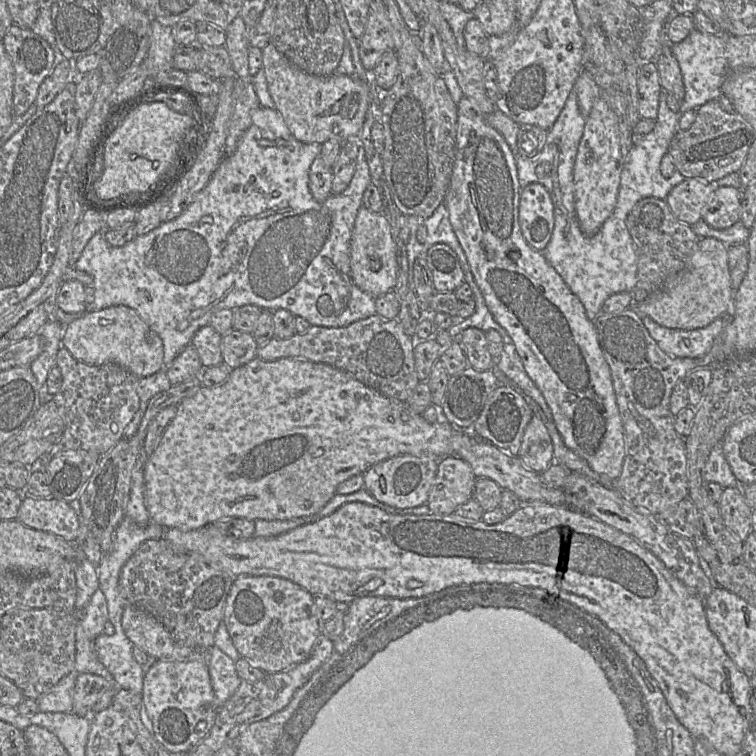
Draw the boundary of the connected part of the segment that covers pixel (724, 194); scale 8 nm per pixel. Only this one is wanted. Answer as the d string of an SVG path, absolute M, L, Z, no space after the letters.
M717 187L702 209L702 220L718 230L731 227L740 220L742 195L742 189Z

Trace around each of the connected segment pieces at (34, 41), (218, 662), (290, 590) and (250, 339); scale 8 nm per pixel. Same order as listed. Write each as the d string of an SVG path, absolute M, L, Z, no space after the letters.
M12 25L2 40L14 67L13 112L15 116L26 113L35 103L39 88L55 65L55 52L48 42L35 34L31 28Z
M216 646L203 654L206 658L215 697L219 709L238 689L242 679L236 670L236 662Z
M252 575L235 577L224 607L224 622L241 657L264 673L285 671L306 661L324 623L318 618L315 596L300 585L280 577Z
M232 329L222 336L222 364L229 369L240 367L257 357L258 347L252 333Z

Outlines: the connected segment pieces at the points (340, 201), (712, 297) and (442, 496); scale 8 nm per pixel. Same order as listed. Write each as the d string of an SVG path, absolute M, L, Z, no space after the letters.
M263 67L251 76L260 107L252 113L252 122L250 127L245 131L237 148L233 154L225 157L218 168L215 170L207 186L197 195L197 198L188 206L188 208L176 219L165 221L156 229L147 234L136 236L132 241L122 247L111 246L105 236L104 231L97 232L87 243L74 267L77 270L84 271L92 276L93 288L95 290L94 303L87 307L82 313L66 313L56 307L52 318L47 320L41 330L37 333L42 339L42 351L39 356L31 363L30 370L36 378L40 390L40 404L44 398L50 397L46 392L46 381L48 373L56 365L56 357L61 345L63 329L71 321L81 317L86 312L99 311L114 305L125 305L134 309L138 315L155 331L163 342L163 363L164 369L168 367L173 360L191 344L194 334L203 326L209 325L211 316L220 309L236 309L244 305L255 305L263 310L274 311L277 309L286 309L295 316L305 318L313 326L327 327L345 327L353 322L365 319L369 316L376 315L375 300L377 297L362 291L353 281L350 270L350 240L354 222L359 208L362 206L362 198L365 189L371 183L369 166L366 160L363 146L359 146L357 163L353 177L347 188L339 194L330 195L324 201L317 201L312 196L308 180L309 170L312 162L321 152L320 143L303 143L294 138L284 122L281 114L275 109L274 101L268 91L268 85Z
M700 238L685 268L663 288L644 301L634 303L633 309L639 316L646 315L667 328L692 330L709 325L729 312L734 304L727 251L728 246L715 238Z
M447 455L439 459L434 483L428 496L428 507L433 514L453 514L459 506L474 497L477 477L471 466L456 455Z

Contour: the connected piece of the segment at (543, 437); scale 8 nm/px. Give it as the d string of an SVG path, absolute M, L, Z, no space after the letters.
M534 414L528 423L519 451L523 464L537 472L544 472L553 462L553 443L543 418Z

